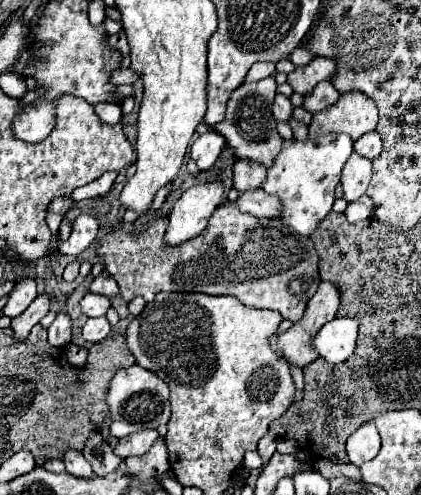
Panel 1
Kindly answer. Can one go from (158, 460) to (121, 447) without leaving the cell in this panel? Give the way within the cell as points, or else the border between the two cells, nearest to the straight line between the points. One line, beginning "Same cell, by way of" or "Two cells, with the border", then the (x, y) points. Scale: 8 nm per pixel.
Two cells, with the border (124, 461), (131, 456), (145, 455), (150, 450), (150, 447), (153, 447), (153, 444), (161, 437)

